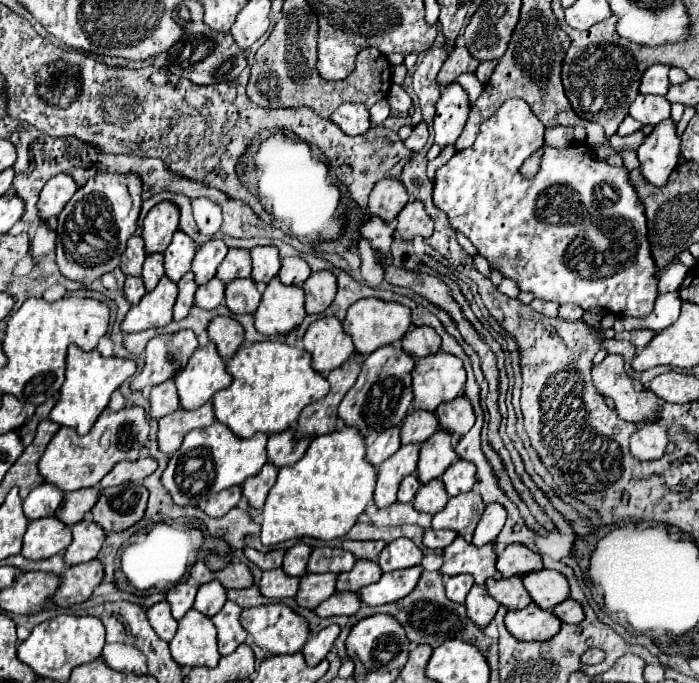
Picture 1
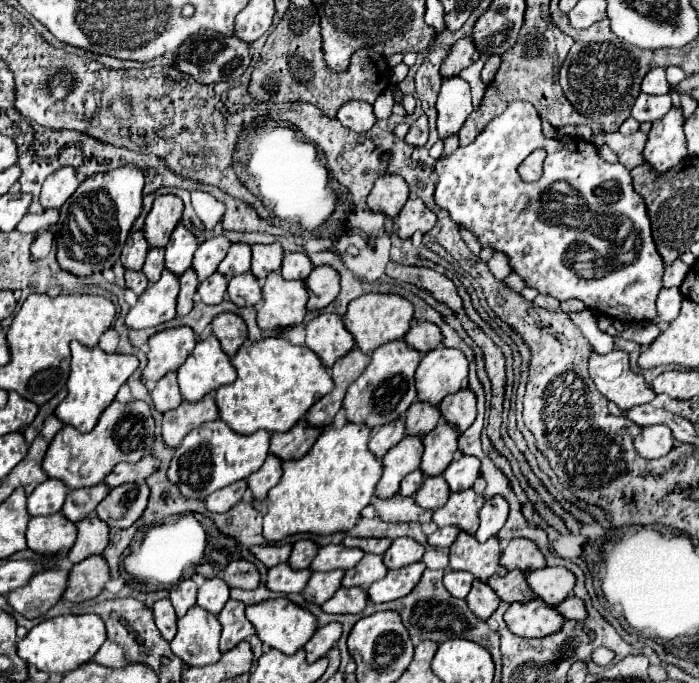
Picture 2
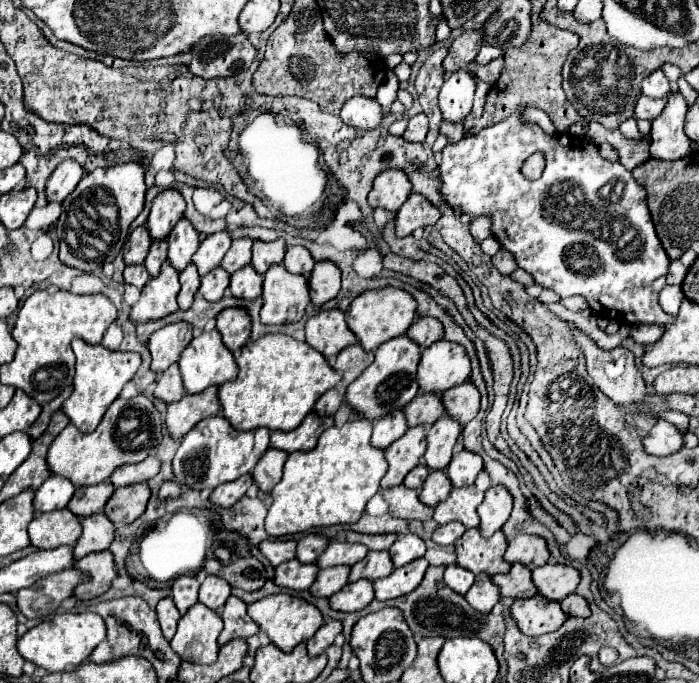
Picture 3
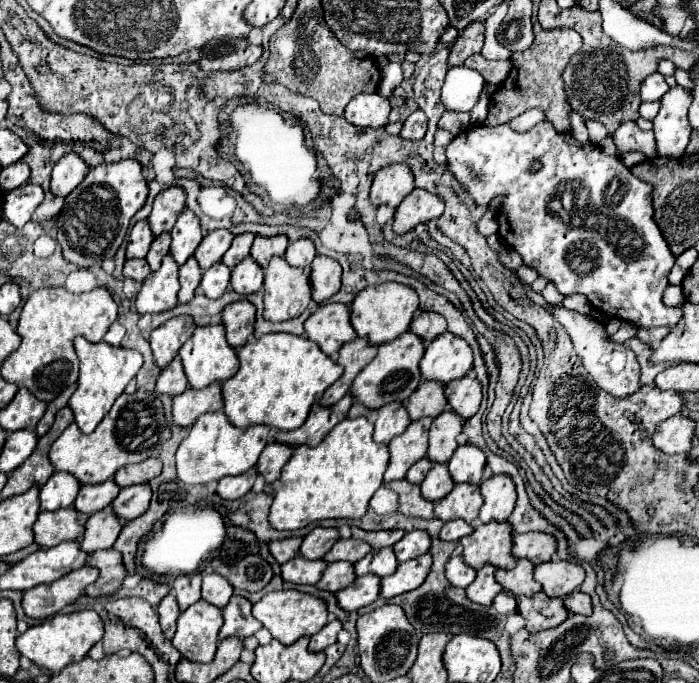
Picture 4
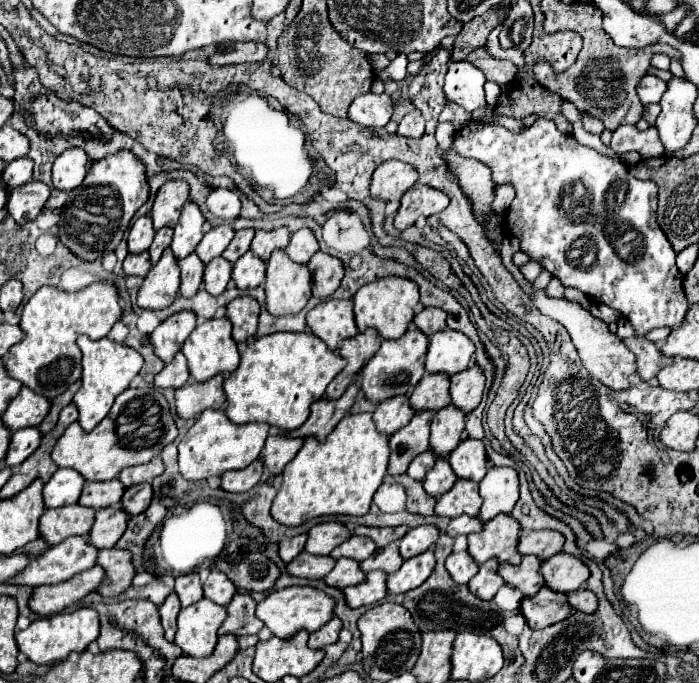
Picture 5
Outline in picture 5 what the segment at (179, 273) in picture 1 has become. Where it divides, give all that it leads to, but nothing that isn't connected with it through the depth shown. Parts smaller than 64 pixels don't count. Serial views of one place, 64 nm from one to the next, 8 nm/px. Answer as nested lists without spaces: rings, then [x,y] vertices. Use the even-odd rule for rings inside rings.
[[[188,200],[182,208],[178,226],[174,226],[174,240],[172,240],[170,248],[176,254],[176,258],[184,258],[194,252],[194,248],[198,246],[198,242],[204,236],[204,232],[202,232],[204,222],[206,222],[206,218],[200,212],[198,204]]]

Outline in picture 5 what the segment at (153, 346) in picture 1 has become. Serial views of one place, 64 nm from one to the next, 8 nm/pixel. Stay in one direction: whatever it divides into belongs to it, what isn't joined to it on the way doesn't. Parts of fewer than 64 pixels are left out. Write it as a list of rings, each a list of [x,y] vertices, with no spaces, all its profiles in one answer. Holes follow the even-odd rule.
[[[182,310],[166,318],[150,334],[150,344],[154,346],[156,356],[160,356],[164,362],[170,362],[194,328],[196,328],[196,314],[192,310]]]

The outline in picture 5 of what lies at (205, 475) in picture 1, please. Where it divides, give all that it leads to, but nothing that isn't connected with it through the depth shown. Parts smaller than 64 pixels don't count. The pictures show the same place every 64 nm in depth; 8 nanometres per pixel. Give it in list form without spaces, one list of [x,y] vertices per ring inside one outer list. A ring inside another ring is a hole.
[[[204,410],[198,422],[188,430],[178,446],[178,466],[186,480],[206,480],[212,474],[224,474],[226,470],[246,468],[260,456],[260,450],[268,438],[270,426],[264,422],[234,424],[222,410]]]

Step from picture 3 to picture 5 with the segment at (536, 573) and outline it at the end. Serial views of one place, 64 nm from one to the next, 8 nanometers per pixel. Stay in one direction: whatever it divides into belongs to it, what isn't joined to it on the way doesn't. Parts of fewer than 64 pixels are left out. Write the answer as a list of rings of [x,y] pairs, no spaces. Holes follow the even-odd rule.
[[[558,552],[556,556],[542,562],[542,576],[546,586],[556,592],[574,592],[590,578],[588,566],[572,554]]]

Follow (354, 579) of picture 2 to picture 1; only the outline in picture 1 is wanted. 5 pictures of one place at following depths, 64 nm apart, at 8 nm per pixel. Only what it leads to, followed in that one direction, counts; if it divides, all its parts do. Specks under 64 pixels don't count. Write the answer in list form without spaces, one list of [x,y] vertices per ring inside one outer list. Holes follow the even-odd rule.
[[[358,560],[350,572],[342,572],[338,576],[336,590],[352,590],[358,592],[360,588],[378,582],[382,576],[382,568],[376,560]]]

